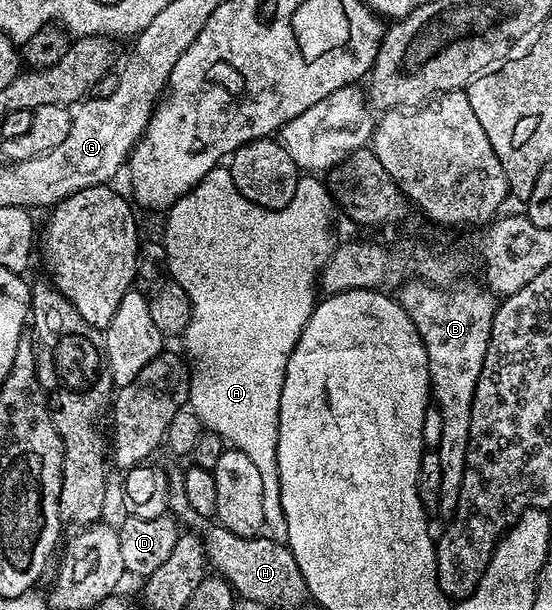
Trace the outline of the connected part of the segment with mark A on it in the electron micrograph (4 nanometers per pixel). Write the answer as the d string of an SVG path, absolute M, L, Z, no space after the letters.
M224 166L214 168L191 190L184 194L176 203L165 213L166 216L166 264L170 267L173 283L179 284L188 294L190 303L190 321L185 332L180 337L180 343L186 347L184 351L185 359L190 365L190 398L188 407L191 412L200 418L203 429L220 434L223 440L231 448L238 448L252 462L256 462L256 470L260 470L260 482L264 482L264 518L265 527L273 539L285 541L286 538L286 519L284 510L280 504L280 478L278 477L278 463L276 462L276 450L278 449L278 427L280 426L280 394L284 390L284 374L288 370L288 358L292 358L292 350L296 350L296 342L308 322L308 318L314 312L316 295L314 290L319 287L319 277L322 268L331 256L332 243L330 244L330 208L332 209L332 197L329 187L319 177L306 174L299 177L297 182L297 193L280 210L273 212L267 208L256 206L240 194L236 184L232 181L229 169Z

